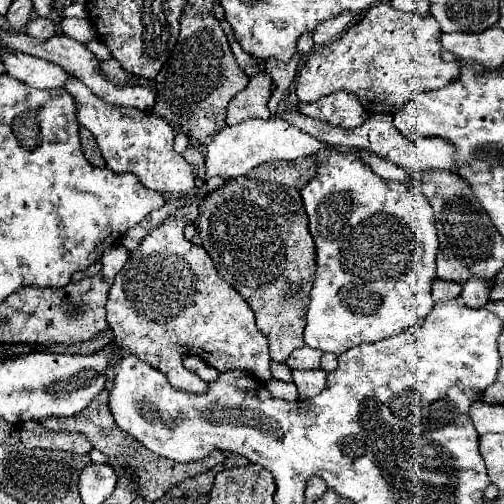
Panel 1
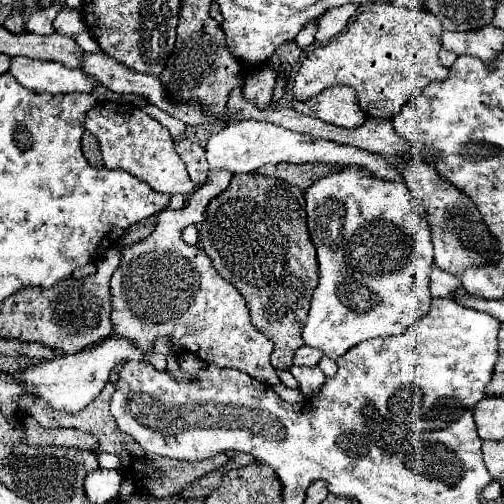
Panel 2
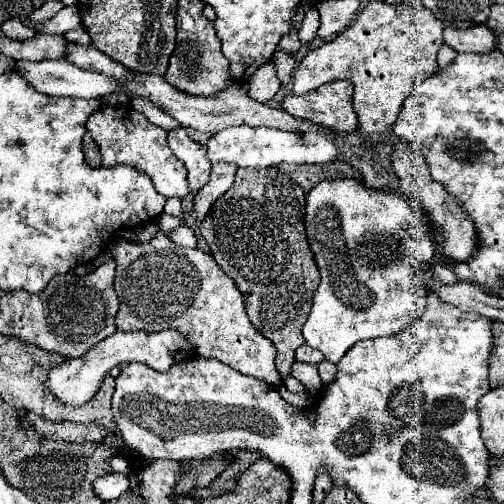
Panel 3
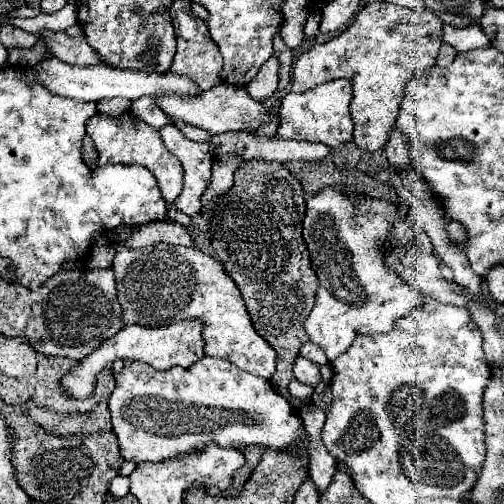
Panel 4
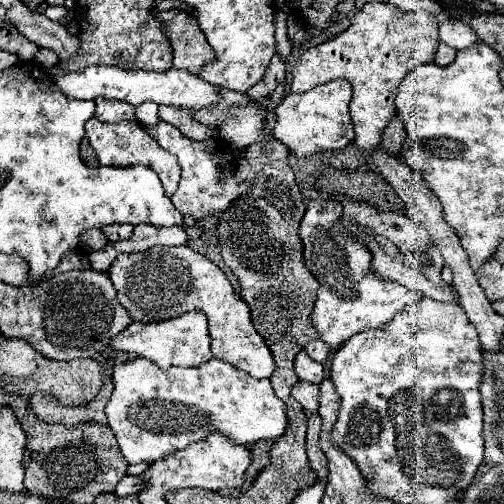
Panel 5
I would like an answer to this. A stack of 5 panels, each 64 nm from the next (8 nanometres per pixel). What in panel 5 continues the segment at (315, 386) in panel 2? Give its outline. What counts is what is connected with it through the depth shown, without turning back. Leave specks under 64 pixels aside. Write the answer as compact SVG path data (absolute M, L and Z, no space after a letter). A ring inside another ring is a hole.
M298 352L296 360L294 360L294 370L300 380L310 382L310 384L320 384L324 378L322 364L316 364L306 352Z

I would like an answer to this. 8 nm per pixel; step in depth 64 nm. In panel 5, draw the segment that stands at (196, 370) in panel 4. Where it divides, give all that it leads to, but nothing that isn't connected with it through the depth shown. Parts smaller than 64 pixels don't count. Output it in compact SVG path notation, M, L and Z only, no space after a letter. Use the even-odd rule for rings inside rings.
M144 358L128 360L112 370L114 390L110 402L106 404L108 426L114 430L116 440L124 458L130 464L138 462L156 462L164 456L186 448L188 444L204 440L204 436L212 432L220 432L234 444L254 444L258 440L280 440L288 428L286 404L274 394L270 380L256 380L244 370L234 368L224 360L208 360L196 368L168 368L160 370L156 364Z

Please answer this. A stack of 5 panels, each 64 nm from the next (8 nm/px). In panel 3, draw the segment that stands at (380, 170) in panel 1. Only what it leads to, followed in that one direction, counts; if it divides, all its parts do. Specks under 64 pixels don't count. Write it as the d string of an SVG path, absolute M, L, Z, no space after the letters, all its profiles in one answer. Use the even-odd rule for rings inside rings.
M232 126L224 132L216 132L208 144L208 160L210 164L238 164L238 168L268 168L278 164L328 164L334 162L342 150L334 144L334 140L326 136L314 134L292 134L278 128L266 126Z

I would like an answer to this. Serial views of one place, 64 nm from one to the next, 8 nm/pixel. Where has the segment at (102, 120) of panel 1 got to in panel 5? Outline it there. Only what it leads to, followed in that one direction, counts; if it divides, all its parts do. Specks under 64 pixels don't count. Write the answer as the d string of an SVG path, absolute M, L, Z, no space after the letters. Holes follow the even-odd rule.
M90 118L86 122L86 136L88 136L92 148L96 150L100 166L136 166L136 164L144 164L144 166L152 168L158 174L168 198L172 198L174 192L178 190L178 182L180 182L180 174L182 174L180 166L178 166L178 160L170 152L160 148L160 144L156 140L152 140L152 136L146 132L146 128L140 122L124 120L124 122L108 124L108 122L102 122L98 118Z

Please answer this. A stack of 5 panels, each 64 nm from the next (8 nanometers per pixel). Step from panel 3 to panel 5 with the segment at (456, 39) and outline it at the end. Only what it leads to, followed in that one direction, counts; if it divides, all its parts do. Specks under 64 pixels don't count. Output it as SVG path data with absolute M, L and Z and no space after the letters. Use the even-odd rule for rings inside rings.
M446 18L440 20L440 40L456 50L466 50L480 42L476 38L476 32L466 22L462 22L462 20L452 22Z

